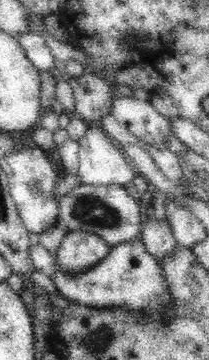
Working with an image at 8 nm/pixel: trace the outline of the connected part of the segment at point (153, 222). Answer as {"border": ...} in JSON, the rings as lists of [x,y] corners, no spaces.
{"border":[[[151,214],[142,229],[139,240],[145,248],[158,259],[169,258],[177,249],[177,241],[173,234],[172,223],[166,218],[159,221]]]}

